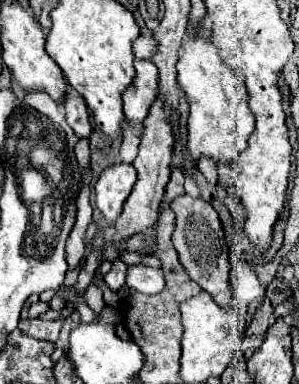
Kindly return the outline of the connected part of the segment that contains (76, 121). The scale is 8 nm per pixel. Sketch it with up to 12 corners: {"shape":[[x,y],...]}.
{"shape":[[68,92],[64,100],[66,122],[78,138],[92,132],[82,96]]}

